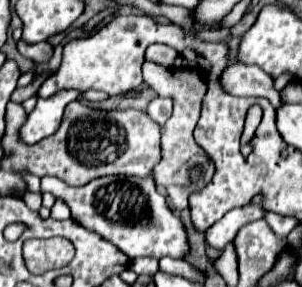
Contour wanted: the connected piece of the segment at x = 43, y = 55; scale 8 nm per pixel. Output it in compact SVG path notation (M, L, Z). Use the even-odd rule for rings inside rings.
M19 39L19 41L17 41L17 51L19 51L23 57L33 59L37 65L47 63L47 61L51 59L51 55L53 55L53 47L51 47L47 41L27 45L27 43L23 43L23 41Z

